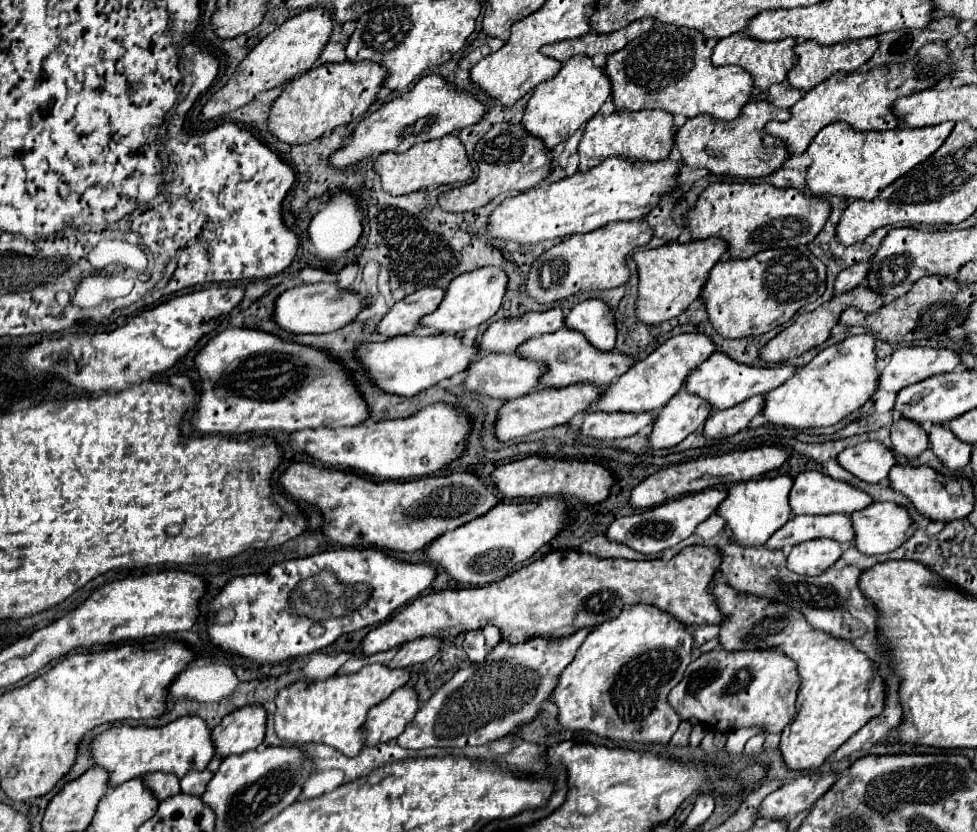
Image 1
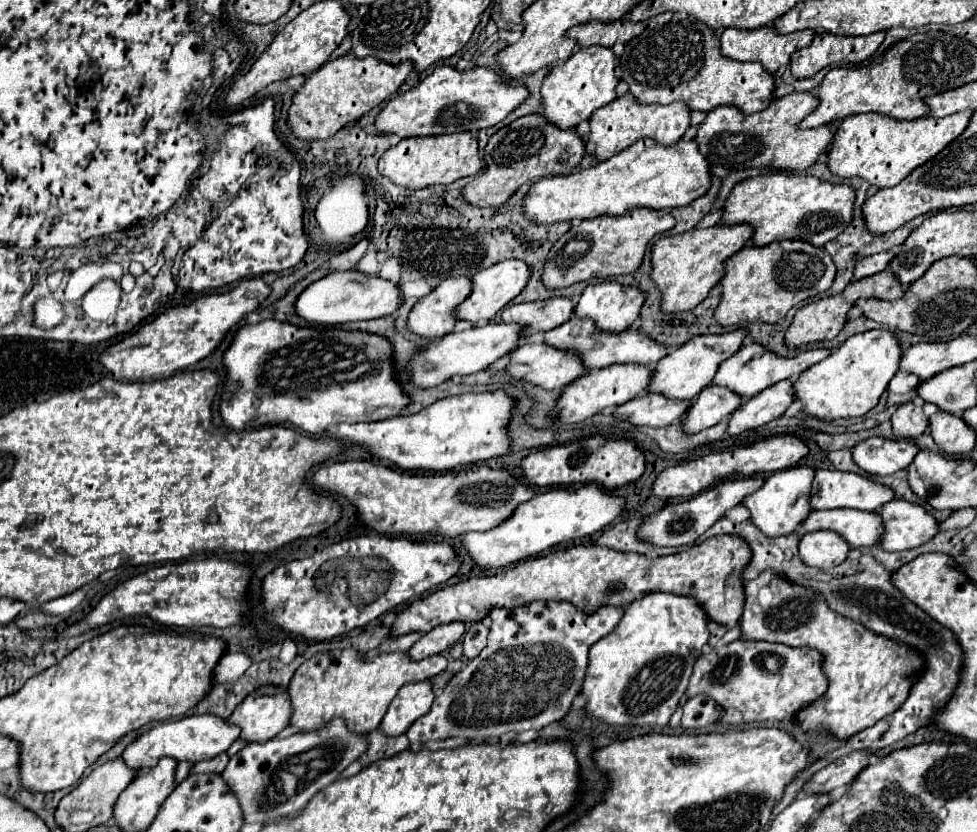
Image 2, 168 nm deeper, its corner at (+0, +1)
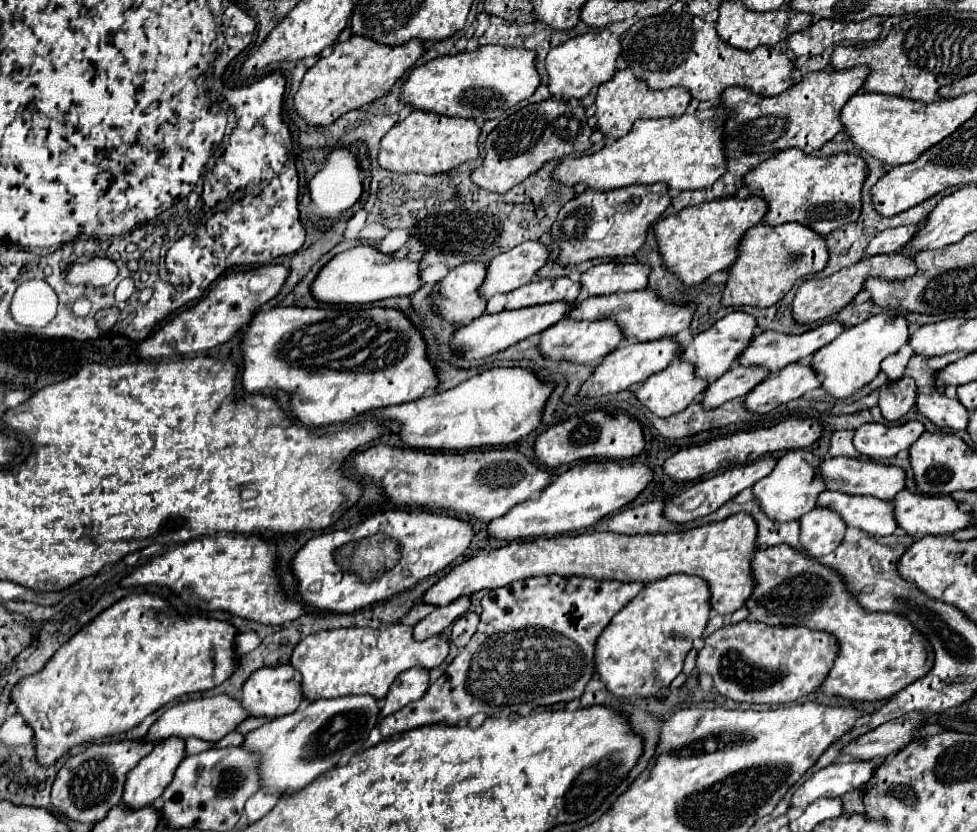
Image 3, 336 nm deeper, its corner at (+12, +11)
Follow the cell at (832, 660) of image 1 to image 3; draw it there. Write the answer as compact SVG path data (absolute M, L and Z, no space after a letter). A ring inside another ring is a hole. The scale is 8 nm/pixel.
M789 545L759 549L753 557L753 577L757 577L755 589L745 605L751 611L749 619L767 625L803 625L809 629L829 631L837 637L839 655L829 677L821 685L827 695L841 695L851 701L887 699L899 693L905 685L917 681L917 677L925 677L925 673L929 673L933 667L933 649L929 649L929 641L925 641L925 637L921 637L921 633L917 633L917 629L913 629L905 617L899 613L869 613L867 609L861 609L857 599L849 593L849 589L845 589L841 577L813 557L807 557Z

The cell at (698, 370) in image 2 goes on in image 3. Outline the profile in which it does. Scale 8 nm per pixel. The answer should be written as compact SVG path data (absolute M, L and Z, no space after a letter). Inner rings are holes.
M743 311L729 313L723 319L719 319L711 329L699 333L689 345L685 345L681 357L695 365L695 373L699 373L703 379L709 379L713 383L717 381L717 377L721 377L721 373L729 371L731 365L737 361L737 357L741 357L741 353L749 347L751 337L755 337L755 329L757 329L757 321L753 315Z

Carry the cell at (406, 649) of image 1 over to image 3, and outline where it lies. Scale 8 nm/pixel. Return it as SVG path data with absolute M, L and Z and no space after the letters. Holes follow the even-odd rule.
M463 595L457 597L451 605L447 607L437 607L433 613L429 613L425 619L421 619L415 625L415 639L423 641L427 637L433 637L437 633L443 633L449 625L453 625L453 621L457 621L457 617L461 617L467 609L471 607L471 597Z

